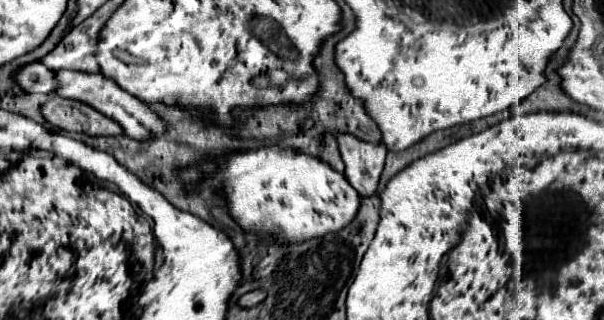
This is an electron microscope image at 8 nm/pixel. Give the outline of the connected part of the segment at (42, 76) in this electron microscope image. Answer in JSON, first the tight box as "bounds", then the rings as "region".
{"bounds":[16,63,58,97],"region":[[[30,63],[24,69],[20,69],[16,73],[16,81],[26,93],[40,93],[40,95],[52,97],[58,91],[56,75],[42,63]]]}

